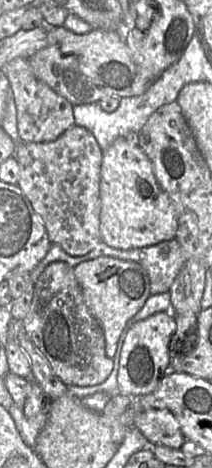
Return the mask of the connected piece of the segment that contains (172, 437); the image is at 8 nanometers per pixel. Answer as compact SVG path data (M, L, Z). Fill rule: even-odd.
M151 408L134 417L134 425L149 444L160 444L180 449L185 437L174 415L168 409Z

